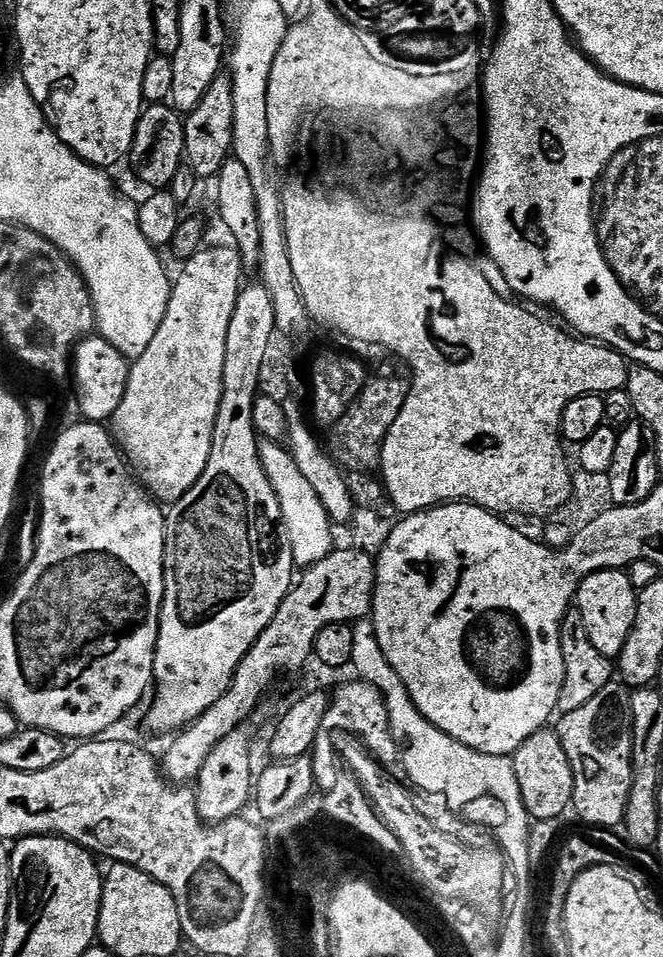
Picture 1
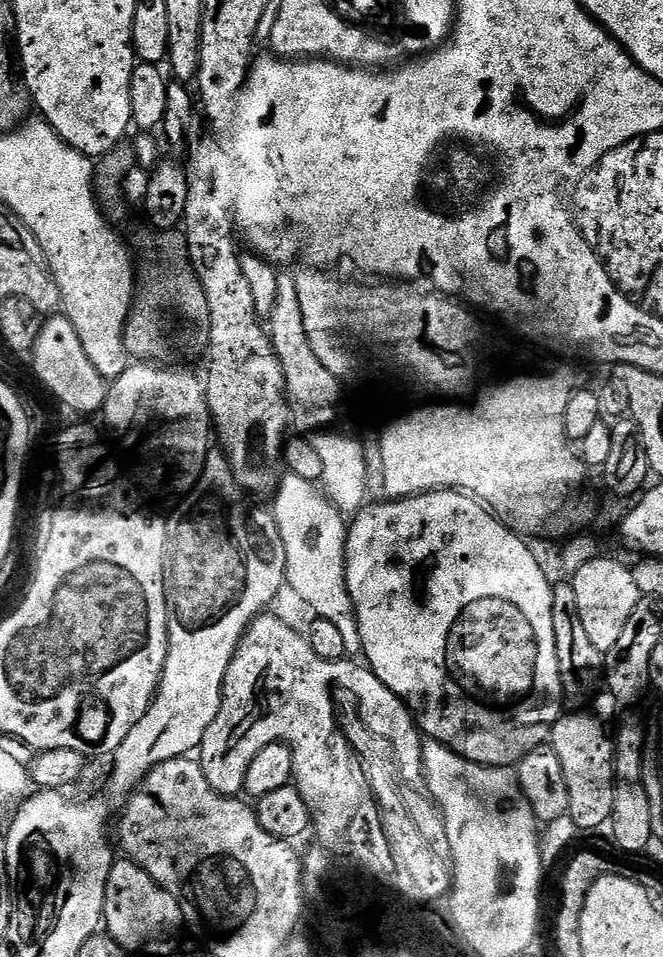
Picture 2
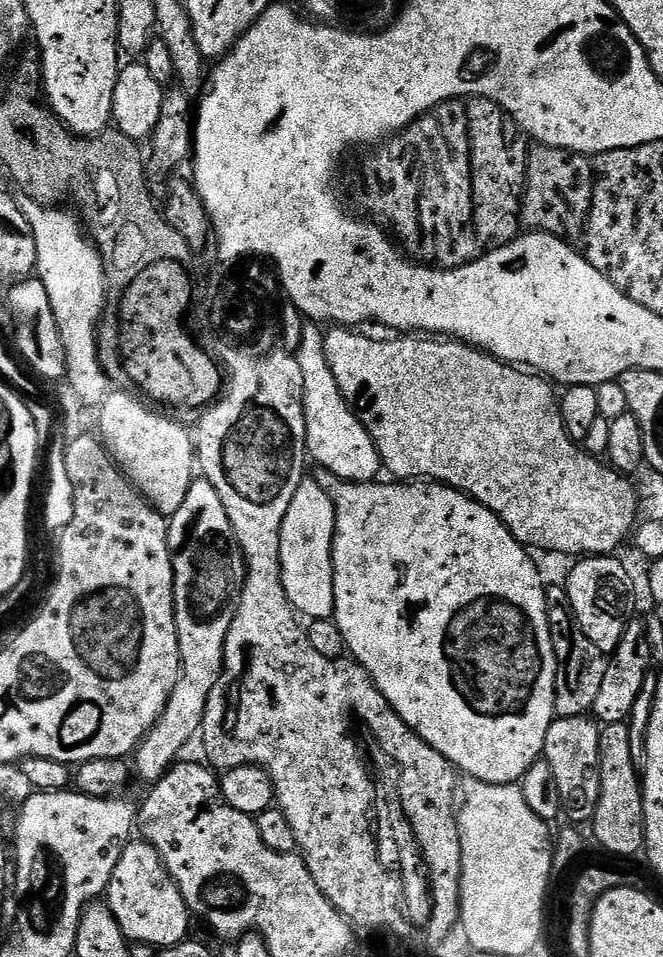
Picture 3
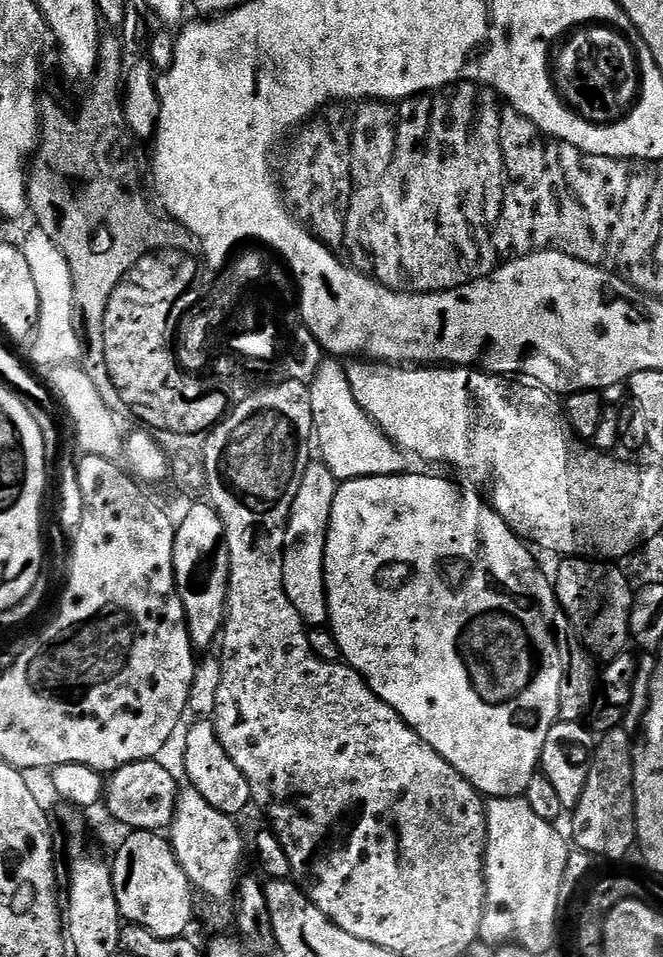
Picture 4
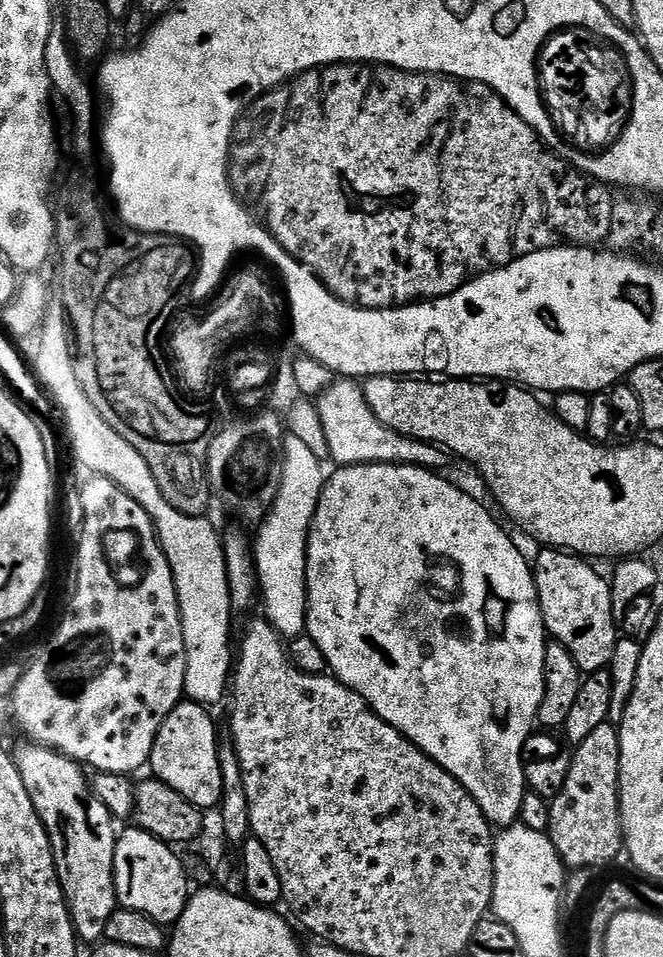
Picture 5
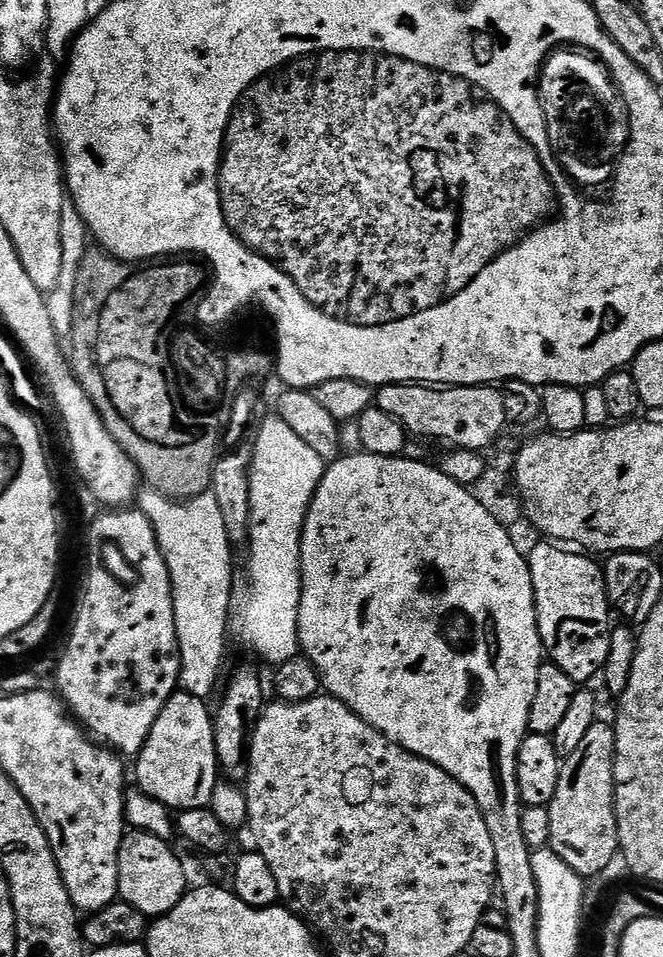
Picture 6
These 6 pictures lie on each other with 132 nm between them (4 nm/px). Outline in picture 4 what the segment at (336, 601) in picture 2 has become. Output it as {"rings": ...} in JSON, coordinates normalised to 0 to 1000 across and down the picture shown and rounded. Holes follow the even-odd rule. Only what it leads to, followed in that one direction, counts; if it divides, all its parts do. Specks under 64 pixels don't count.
{"rings":[[[475,483],[451,494],[440,536],[434,539],[434,562],[428,571],[428,615],[460,653],[495,651],[495,622],[489,615],[489,572],[495,561],[498,533],[505,531],[510,503],[486,483]]]}

